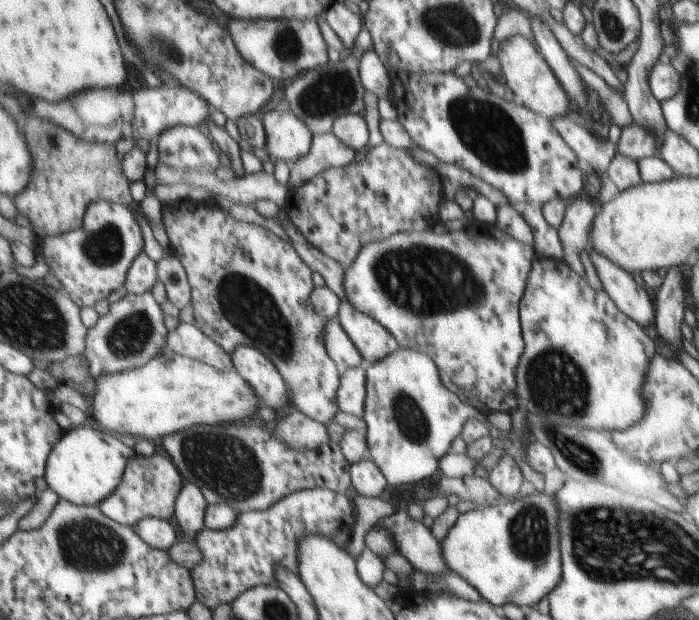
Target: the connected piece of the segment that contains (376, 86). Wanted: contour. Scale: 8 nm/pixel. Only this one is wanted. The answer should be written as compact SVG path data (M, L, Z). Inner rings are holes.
M374 49L366 50L359 58L359 75L366 91L379 99L391 96L389 72Z

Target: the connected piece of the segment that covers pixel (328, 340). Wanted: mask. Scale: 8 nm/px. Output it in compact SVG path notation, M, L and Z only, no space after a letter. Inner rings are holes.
M338 320L326 322L324 341L329 355L336 362L341 373L347 368L365 365L361 354Z

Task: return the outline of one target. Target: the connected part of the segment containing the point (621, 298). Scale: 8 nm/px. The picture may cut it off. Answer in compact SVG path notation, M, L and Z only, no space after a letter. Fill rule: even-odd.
M592 249L589 257L603 289L609 293L617 307L626 313L626 316L637 321L642 328L654 325L656 308L654 298L648 290L639 286L627 270L621 269L597 250Z

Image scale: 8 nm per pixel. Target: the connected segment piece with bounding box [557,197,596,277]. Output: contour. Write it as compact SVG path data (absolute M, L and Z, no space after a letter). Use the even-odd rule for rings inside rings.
M582 197L570 202L565 208L565 215L560 234L561 244L564 248L563 264L580 276L585 276L585 266L581 259L581 252L590 244L590 234L593 228L594 207L588 197Z

